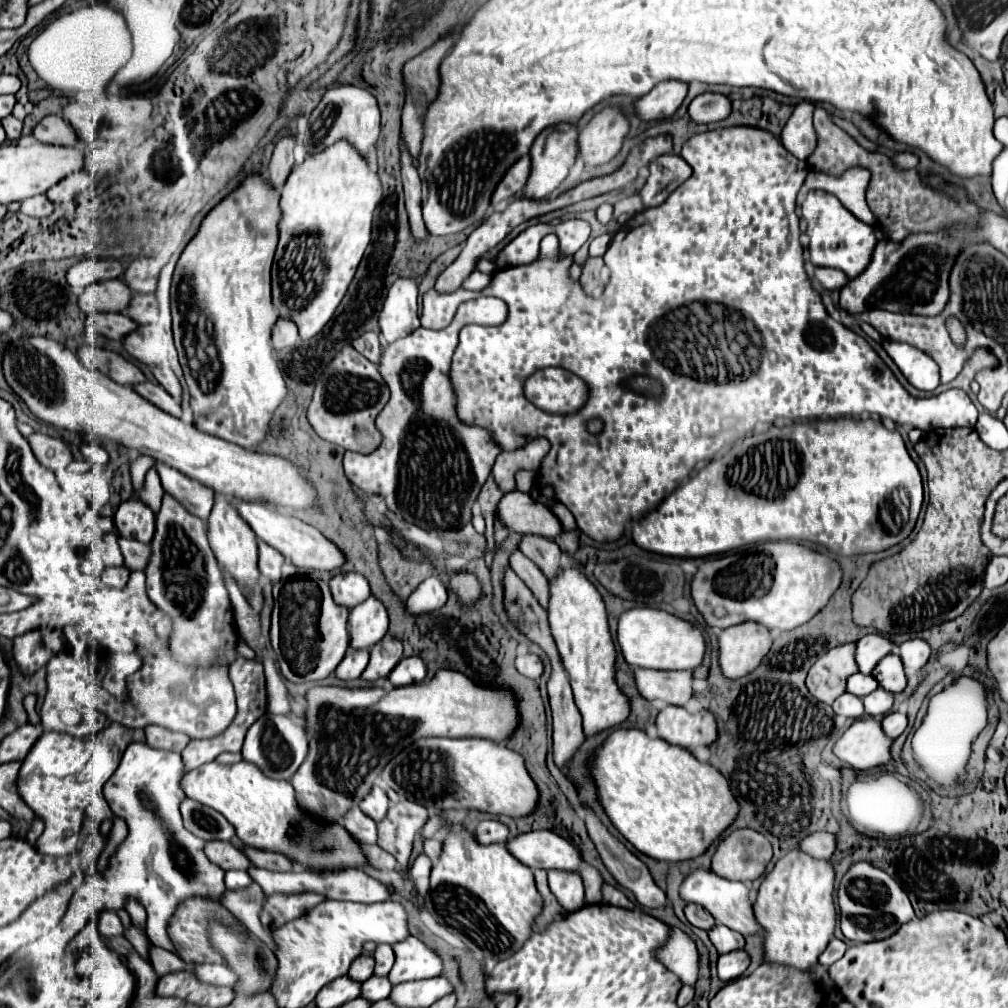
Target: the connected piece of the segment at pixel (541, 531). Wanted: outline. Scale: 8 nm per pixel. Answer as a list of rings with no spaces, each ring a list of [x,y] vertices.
[[[522,491],[506,493],[498,503],[496,515],[506,523],[506,527],[520,535],[534,533],[554,539],[564,531],[560,519],[554,517],[554,513],[544,503],[534,501],[528,493]]]

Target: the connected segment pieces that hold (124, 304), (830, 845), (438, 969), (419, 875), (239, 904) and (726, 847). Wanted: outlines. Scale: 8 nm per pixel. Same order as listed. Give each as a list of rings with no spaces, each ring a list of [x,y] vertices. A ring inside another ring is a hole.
[[[110,279],[90,285],[82,295],[82,305],[88,305],[88,311],[106,311],[106,313],[126,313],[132,299],[130,287],[120,279]]]
[[[814,833],[802,839],[802,843],[798,843],[798,849],[802,853],[812,855],[814,859],[830,859],[834,847],[836,847],[836,837],[830,833]]]
[[[408,937],[400,943],[394,943],[396,963],[388,975],[388,979],[398,985],[414,979],[428,979],[442,975],[442,959],[436,951],[426,947],[418,937]]]
[[[422,853],[422,855],[414,861],[414,865],[412,865],[412,869],[410,869],[412,881],[414,881],[416,885],[426,885],[426,883],[428,883],[428,877],[430,877],[430,867],[432,867],[430,859]]]
[[[252,883],[250,887],[246,887],[246,889],[242,889],[242,891],[232,891],[232,893],[226,891],[222,905],[224,905],[226,909],[230,909],[232,915],[236,915],[246,927],[250,927],[252,933],[254,933],[260,941],[263,941],[273,948],[275,942],[271,937],[271,933],[261,924],[259,918],[260,909],[262,909],[264,901],[266,901],[264,891],[262,891],[256,883]]]
[[[736,829],[722,839],[712,857],[712,871],[732,881],[754,881],[772,859],[766,837],[754,829]]]

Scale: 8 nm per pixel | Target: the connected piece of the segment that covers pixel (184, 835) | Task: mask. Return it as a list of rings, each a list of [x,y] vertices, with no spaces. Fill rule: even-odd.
[[[146,743],[128,745],[120,767],[104,787],[106,801],[114,815],[126,819],[128,835],[110,857],[108,867],[102,873],[88,875],[84,885],[72,895],[68,911],[56,927],[56,937],[62,945],[84,929],[94,913],[104,909],[120,911],[128,899],[136,899],[148,913],[148,939],[156,947],[176,953],[168,927],[180,903],[190,897],[206,897],[214,903],[222,901],[226,891],[224,871],[204,855],[206,841],[182,825],[180,801],[186,797],[182,791],[184,775],[186,767],[180,753],[154,749]]]

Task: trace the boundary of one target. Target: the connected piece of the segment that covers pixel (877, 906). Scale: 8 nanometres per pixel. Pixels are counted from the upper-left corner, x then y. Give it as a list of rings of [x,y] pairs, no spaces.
[[[858,861],[850,865],[836,893],[838,893],[838,909],[840,909],[840,929],[844,937],[850,941],[862,943],[862,941],[886,939],[892,933],[896,933],[900,925],[914,919],[914,909],[902,887],[888,873],[866,861]]]

